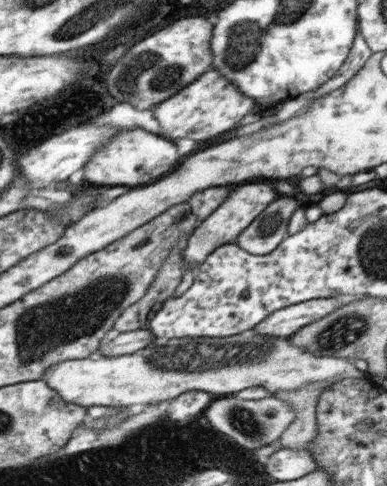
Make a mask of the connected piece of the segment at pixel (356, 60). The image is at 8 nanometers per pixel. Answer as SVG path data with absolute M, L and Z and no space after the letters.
M354 34L352 44L350 45L350 52L348 52L348 58L344 59L344 64L338 67L338 70L332 75L326 82L322 83L314 90L314 96L308 105L302 106L295 114L304 113L310 104L313 103L315 98L322 98L324 94L336 90L346 83L352 75L367 61L367 58L371 55L368 45L364 42L362 35Z

